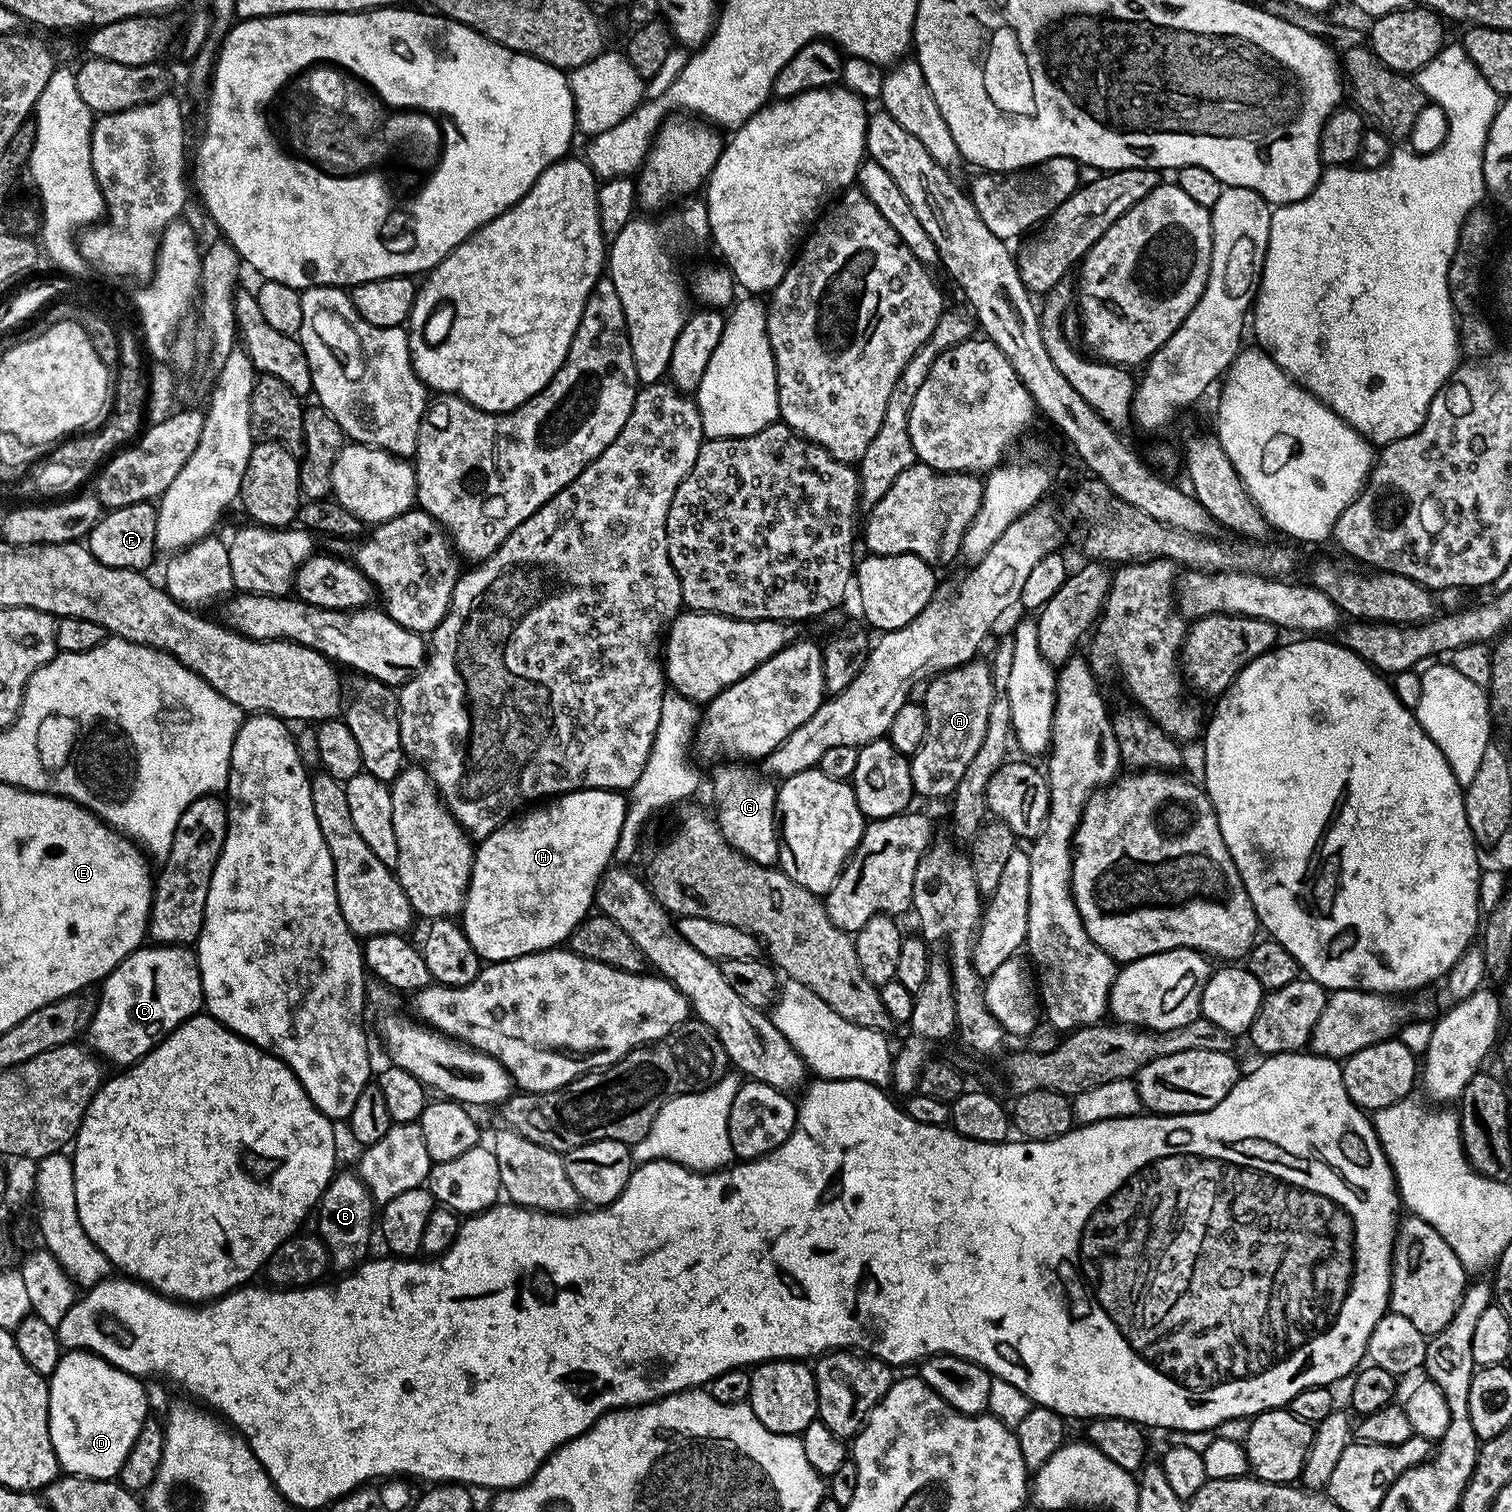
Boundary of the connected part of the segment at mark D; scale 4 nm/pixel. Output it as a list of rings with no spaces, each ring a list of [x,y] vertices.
[[[68,1350],[61,1355],[48,1380],[48,1425],[56,1460],[67,1475],[95,1480],[119,1477],[122,1462],[126,1462],[126,1454],[130,1454],[130,1446],[134,1446],[134,1438],[138,1438],[138,1430],[142,1430],[144,1421],[150,1416],[148,1396],[140,1384],[143,1384],[141,1377],[115,1368],[92,1352]]]

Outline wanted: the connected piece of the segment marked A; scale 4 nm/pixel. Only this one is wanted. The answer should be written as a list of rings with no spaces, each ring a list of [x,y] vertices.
[[[981,659],[968,661],[946,672],[933,675],[923,702],[926,710],[926,738],[918,751],[910,757],[912,790],[917,797],[951,797],[966,766],[970,766],[982,738],[986,738],[986,722],[990,722],[990,706],[998,690],[992,681],[991,665]]]

